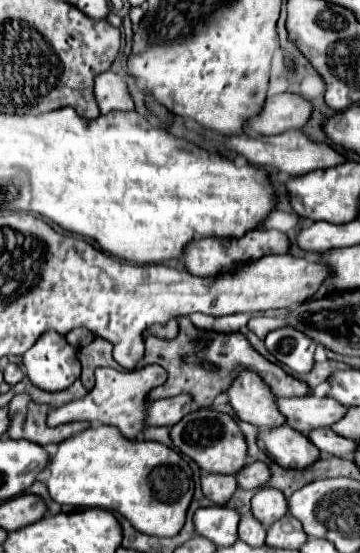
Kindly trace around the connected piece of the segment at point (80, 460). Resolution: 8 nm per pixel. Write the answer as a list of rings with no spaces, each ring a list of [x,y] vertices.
[[[90,426],[60,442],[58,450],[50,454],[46,468],[52,472],[52,476],[44,484],[52,500],[58,504],[120,512],[138,532],[146,532],[150,536],[176,536],[186,520],[186,510],[194,494],[190,466],[176,450],[152,440],[122,438],[120,432],[112,426]]]

